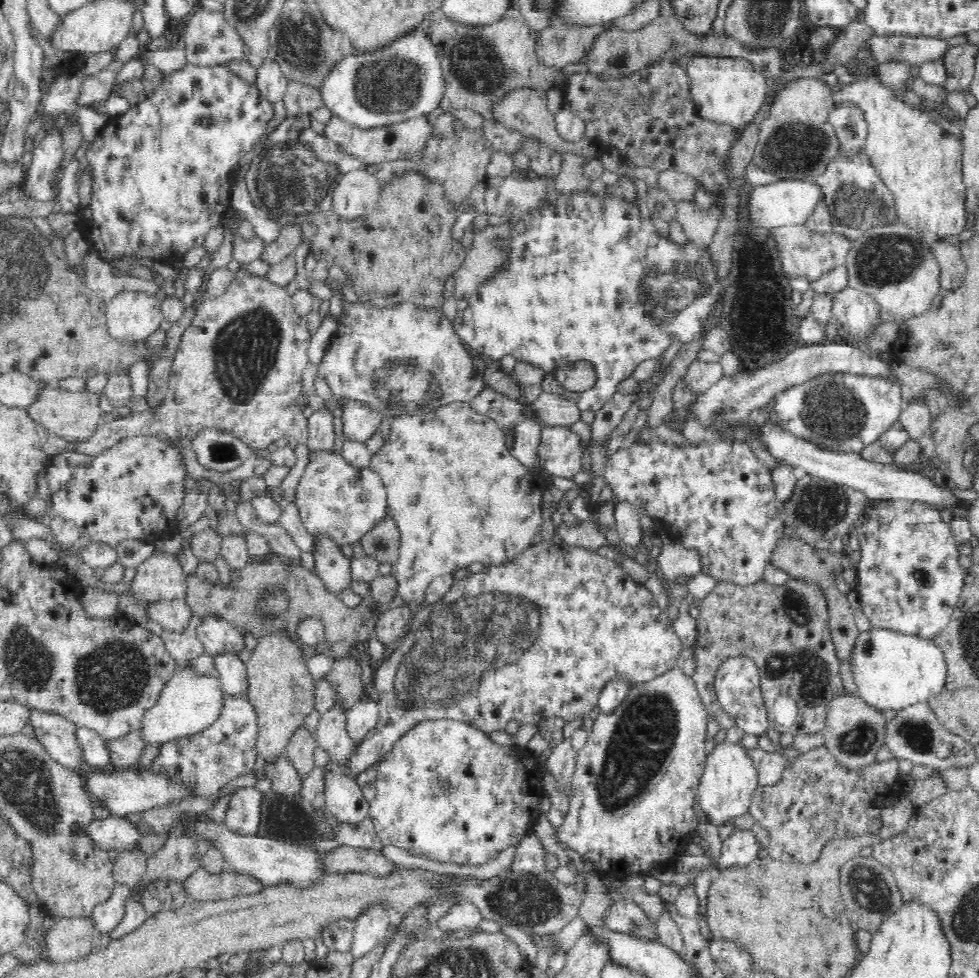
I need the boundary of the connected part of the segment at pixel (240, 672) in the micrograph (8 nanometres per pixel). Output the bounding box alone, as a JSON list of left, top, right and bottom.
[213,650,246,694]

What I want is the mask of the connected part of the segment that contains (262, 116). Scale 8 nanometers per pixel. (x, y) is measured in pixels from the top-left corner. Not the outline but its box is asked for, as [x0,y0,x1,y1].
[85,63,274,262]

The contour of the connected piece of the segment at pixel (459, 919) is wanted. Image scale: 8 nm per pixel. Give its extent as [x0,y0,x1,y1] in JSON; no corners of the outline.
[437,900,483,932]

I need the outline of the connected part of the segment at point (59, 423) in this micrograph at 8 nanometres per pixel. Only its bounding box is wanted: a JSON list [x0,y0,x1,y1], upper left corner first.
[28,385,103,445]

